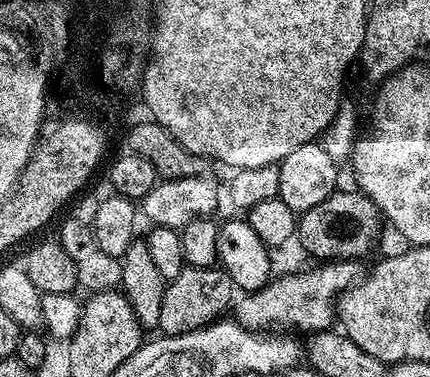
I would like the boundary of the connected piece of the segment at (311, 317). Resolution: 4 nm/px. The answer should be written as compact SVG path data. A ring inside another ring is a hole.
M338 259L335 261L324 261L313 271L296 271L293 275L284 275L273 278L265 287L257 291L249 291L241 294L234 303L235 322L242 323L252 331L260 331L261 329L272 329L277 323L277 328L292 329L288 327L297 327L300 331L308 331L307 333L315 333L319 331L329 330L334 323L334 304L337 302L338 296L347 291L353 283L359 283L366 274L366 267L363 262L354 259Z

